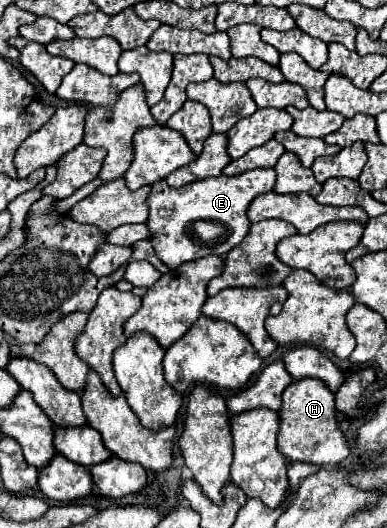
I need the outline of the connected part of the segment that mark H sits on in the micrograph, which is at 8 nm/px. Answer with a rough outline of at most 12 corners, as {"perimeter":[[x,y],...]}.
{"perimeter":[[319,379],[283,393],[277,447],[319,467],[351,455]]}

